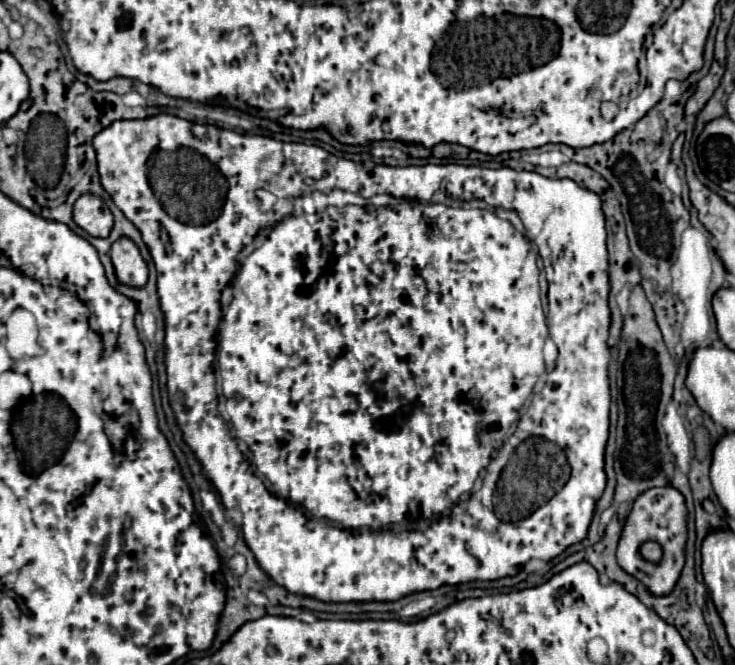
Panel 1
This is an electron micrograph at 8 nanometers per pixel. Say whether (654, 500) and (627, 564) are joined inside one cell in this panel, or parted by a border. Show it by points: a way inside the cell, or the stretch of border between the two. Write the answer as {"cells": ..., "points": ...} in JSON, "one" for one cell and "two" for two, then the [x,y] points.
{"cells":"one","points":[[640,502]]}

